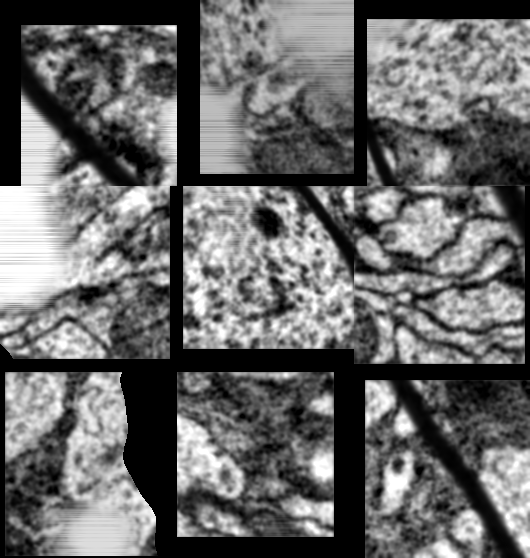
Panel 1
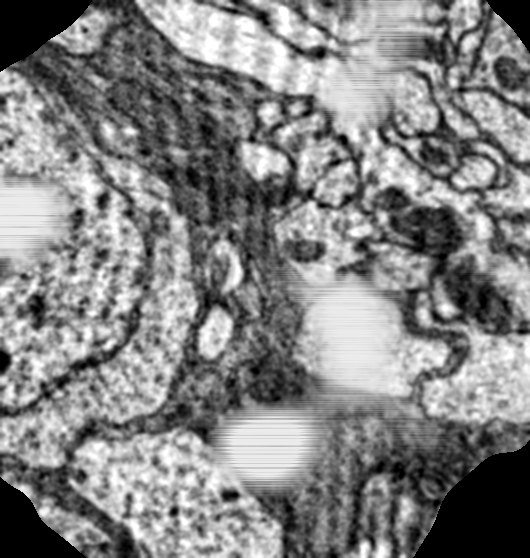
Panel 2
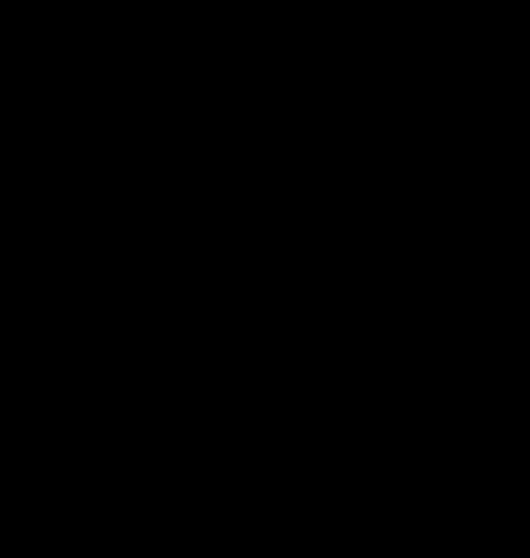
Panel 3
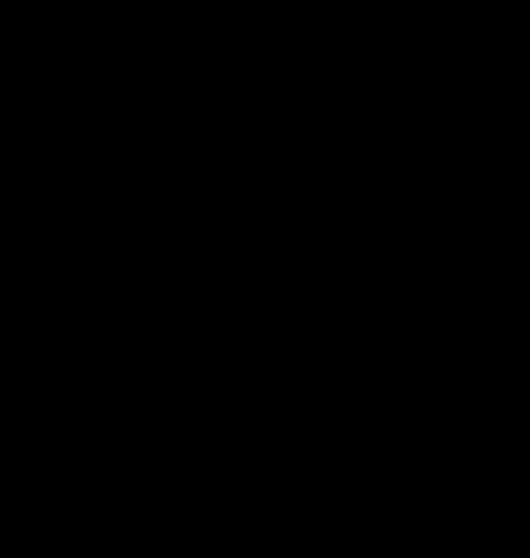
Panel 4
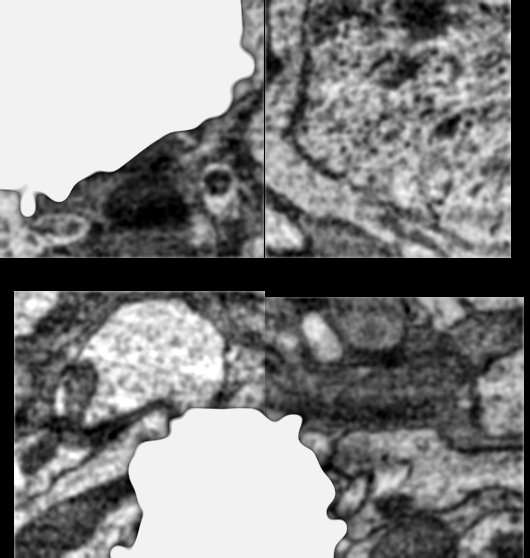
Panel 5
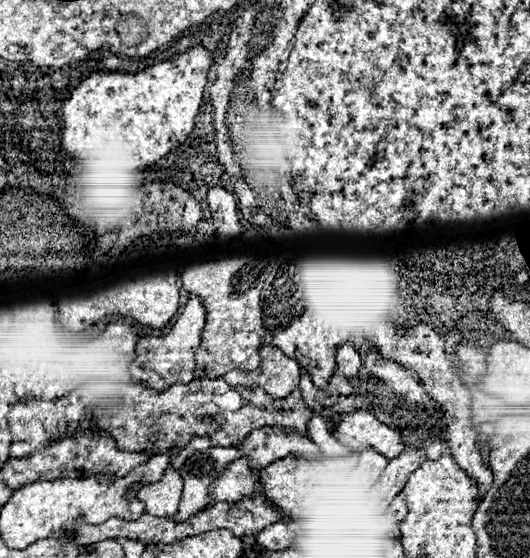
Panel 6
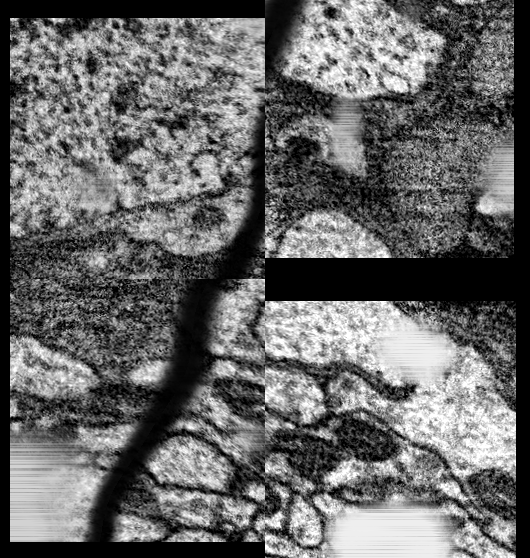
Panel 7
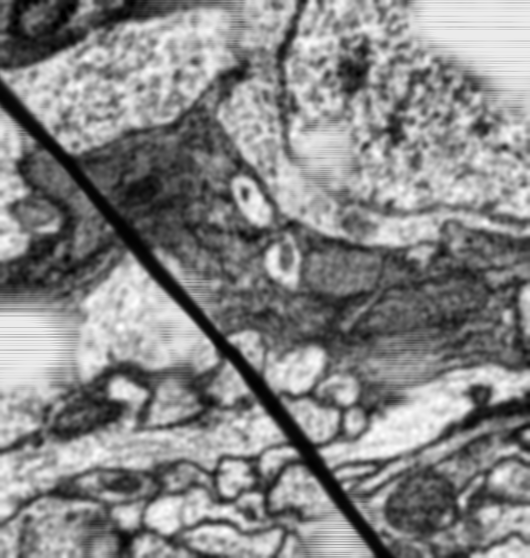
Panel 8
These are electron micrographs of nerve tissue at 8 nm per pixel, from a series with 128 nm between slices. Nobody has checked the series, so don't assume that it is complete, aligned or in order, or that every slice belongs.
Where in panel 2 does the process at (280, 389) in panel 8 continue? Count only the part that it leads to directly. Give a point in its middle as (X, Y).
(263, 161)

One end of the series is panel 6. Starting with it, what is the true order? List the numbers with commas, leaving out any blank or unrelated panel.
6, 7, 2, 8, 1, 5

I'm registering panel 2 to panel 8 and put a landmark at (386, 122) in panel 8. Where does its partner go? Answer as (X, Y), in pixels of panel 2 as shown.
(56, 258)

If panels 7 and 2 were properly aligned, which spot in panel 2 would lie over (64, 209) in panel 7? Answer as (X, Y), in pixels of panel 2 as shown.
(46, 141)

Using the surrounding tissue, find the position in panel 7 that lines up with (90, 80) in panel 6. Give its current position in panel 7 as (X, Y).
(381, 7)

